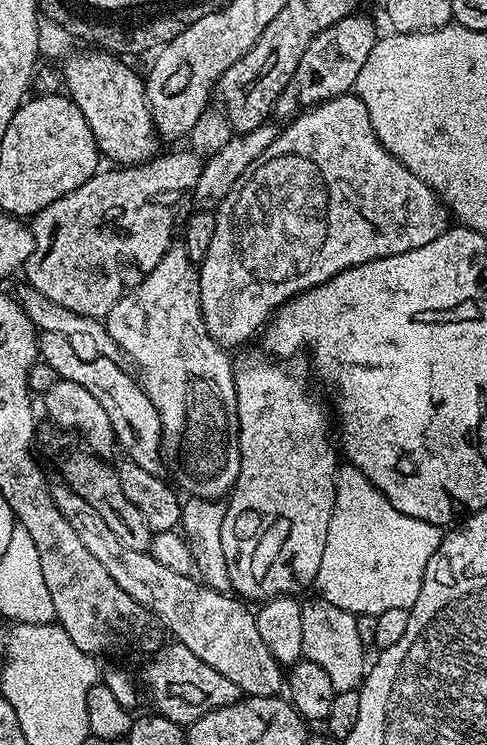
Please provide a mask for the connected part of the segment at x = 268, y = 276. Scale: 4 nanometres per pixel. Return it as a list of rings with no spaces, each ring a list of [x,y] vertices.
[[[345,94],[337,96],[334,100],[326,100],[322,104],[301,111],[289,124],[292,125],[285,132],[283,129],[276,140],[270,142],[270,146],[266,146],[261,156],[245,170],[239,184],[231,188],[224,195],[223,200],[219,201],[220,212],[215,213],[216,225],[213,240],[210,242],[207,256],[198,268],[200,319],[209,334],[225,350],[231,350],[239,344],[246,343],[256,331],[259,333],[267,325],[276,309],[298,293],[307,292],[309,288],[317,288],[320,284],[325,284],[327,280],[337,276],[342,270],[353,268],[362,262],[418,250],[418,246],[426,246],[426,242],[434,242],[434,238],[447,232],[450,227],[449,221],[444,221],[445,213],[442,211],[441,201],[432,188],[426,186],[426,182],[422,182],[414,174],[410,174],[410,170],[406,170],[403,162],[394,159],[380,144],[380,140],[374,134],[374,126],[370,122],[370,114],[359,96]]]

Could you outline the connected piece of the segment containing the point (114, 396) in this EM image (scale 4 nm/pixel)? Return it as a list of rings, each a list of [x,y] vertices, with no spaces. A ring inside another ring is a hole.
[[[45,332],[39,337],[38,352],[42,360],[51,366],[56,375],[62,379],[70,379],[82,386],[106,410],[106,415],[117,434],[124,432],[124,424],[136,435],[136,445],[130,452],[131,459],[142,466],[142,470],[150,470],[150,474],[161,475],[162,469],[162,429],[160,412],[155,409],[141,383],[135,380],[120,364],[110,358],[98,357],[93,361],[83,361],[74,354],[70,342],[60,333]]]

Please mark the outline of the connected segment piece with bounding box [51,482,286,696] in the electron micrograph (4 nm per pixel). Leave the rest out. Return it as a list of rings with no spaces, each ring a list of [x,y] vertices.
[[[53,483],[51,491],[58,510],[70,522],[85,548],[101,563],[102,569],[110,574],[130,598],[152,611],[165,629],[171,635],[173,632],[176,635],[173,637],[186,646],[186,650],[198,654],[206,666],[214,666],[218,674],[230,678],[230,682],[234,682],[234,686],[238,686],[244,696],[281,695],[286,684],[285,673],[280,663],[266,650],[258,634],[253,609],[243,599],[227,591],[224,593],[220,588],[210,588],[191,575],[176,574],[148,552],[122,546],[114,530],[102,522],[86,498],[78,498],[78,494],[74,494],[67,484]]]

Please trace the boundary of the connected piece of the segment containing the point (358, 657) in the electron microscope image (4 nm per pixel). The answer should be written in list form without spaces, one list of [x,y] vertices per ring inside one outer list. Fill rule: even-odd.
[[[323,598],[315,599],[309,604],[305,603],[301,610],[303,659],[322,666],[337,693],[357,691],[364,683],[366,675],[366,647],[358,638],[355,615],[326,602]]]

